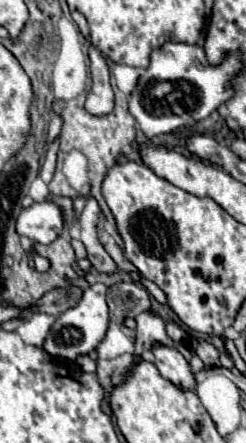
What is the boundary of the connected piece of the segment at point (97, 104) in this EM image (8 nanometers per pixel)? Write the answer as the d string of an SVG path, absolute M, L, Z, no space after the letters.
M90 44L90 72L92 72L92 86L86 96L86 110L90 114L108 114L114 108L114 92L110 86L110 72L106 58L102 52Z

